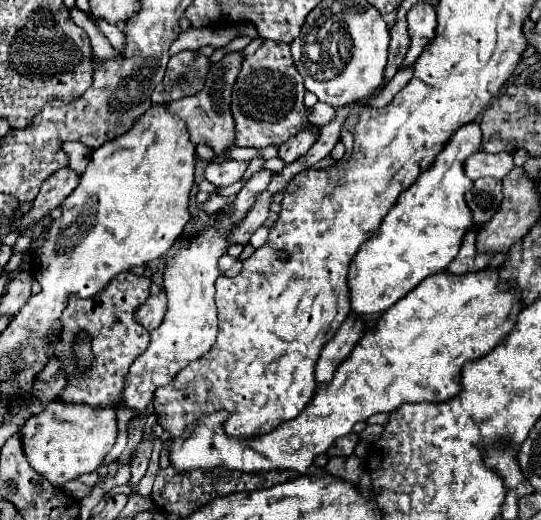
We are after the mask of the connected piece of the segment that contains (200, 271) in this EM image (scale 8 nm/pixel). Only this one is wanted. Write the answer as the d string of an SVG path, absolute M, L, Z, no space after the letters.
M261 168L259 172L255 172L251 176L251 180L243 186L243 190L237 194L235 210L233 208L227 210L229 218L219 220L205 234L201 234L189 246L179 250L173 260L167 262L165 278L163 278L163 286L165 286L167 298L169 298L167 316L163 318L163 324L159 328L149 332L151 342L149 342L147 350L143 352L143 356L139 356L131 364L129 374L125 378L123 396L121 396L123 398L121 404L129 410L135 410L137 416L147 412L147 408L153 400L153 392L159 386L171 384L181 368L185 368L193 360L207 354L211 350L211 346L215 344L215 338L217 338L217 306L215 306L215 300L213 300L213 296L215 296L215 286L213 284L219 276L217 260L229 248L229 244L223 240L223 236L235 224L239 224L245 218L245 214L249 212L249 208L253 206L257 196L261 192L265 192L265 188L269 186L271 178L273 178L273 172L267 170L267 168Z

